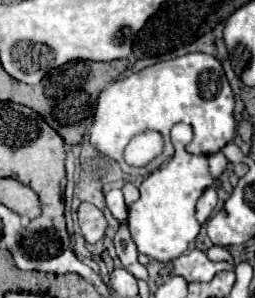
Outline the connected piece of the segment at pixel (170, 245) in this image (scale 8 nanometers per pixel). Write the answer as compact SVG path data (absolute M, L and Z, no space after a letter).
M185 150L175 152L169 162L151 172L139 186L139 200L129 206L127 226L137 250L161 262L171 262L173 258L187 252L201 230L201 224L195 218L195 204L205 188L211 186L211 182L213 178L207 168L207 158L189 154Z

